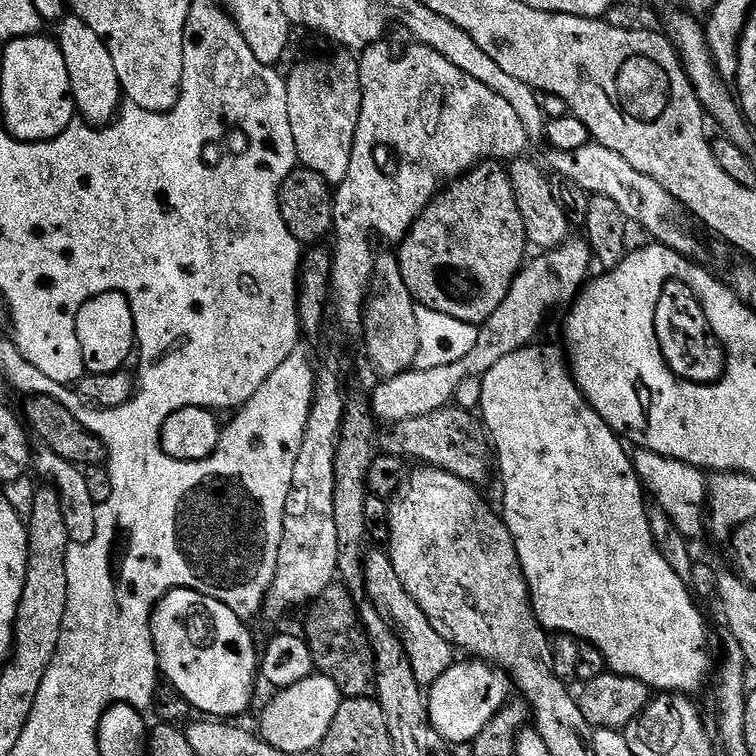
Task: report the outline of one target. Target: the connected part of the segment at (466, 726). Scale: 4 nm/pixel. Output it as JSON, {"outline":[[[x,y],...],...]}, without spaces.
{"outline":[[[464,658],[461,664],[460,661],[453,662],[450,670],[446,670],[446,674],[442,674],[442,678],[431,684],[426,692],[428,717],[437,737],[452,744],[471,745],[478,734],[482,734],[482,726],[486,726],[500,707],[508,703],[513,688],[508,673],[491,662],[475,658]]]}

